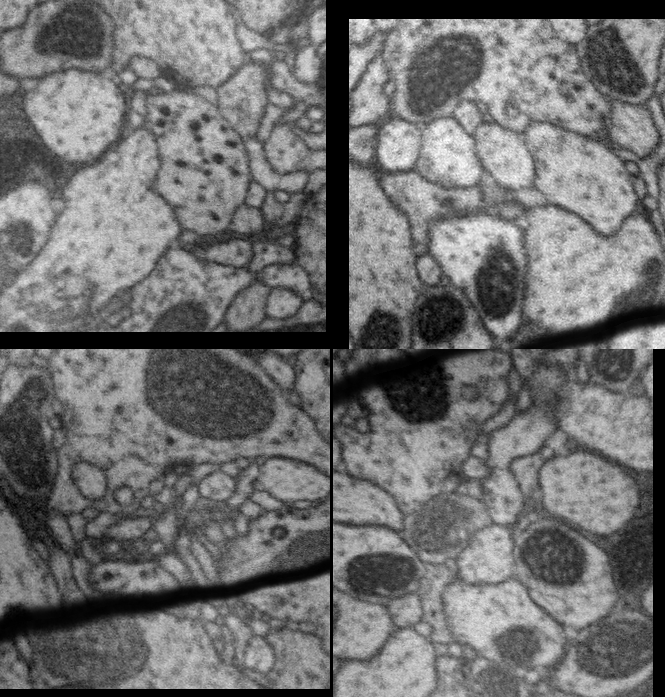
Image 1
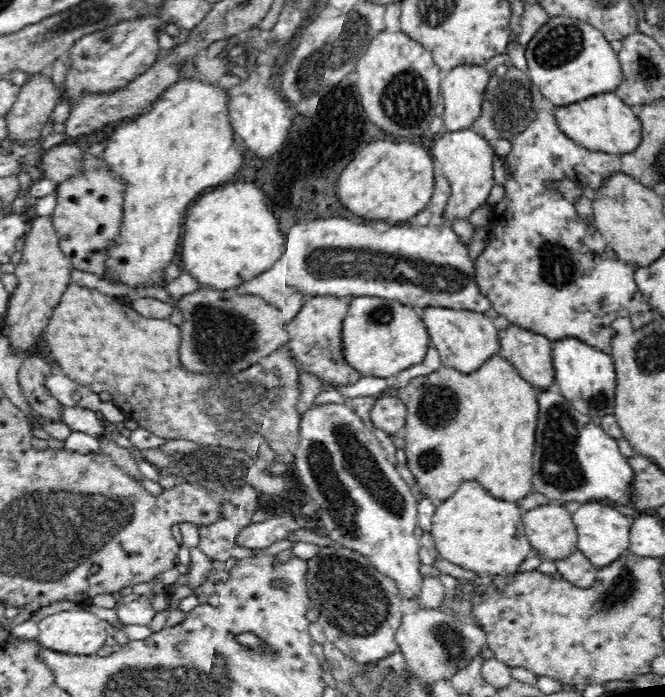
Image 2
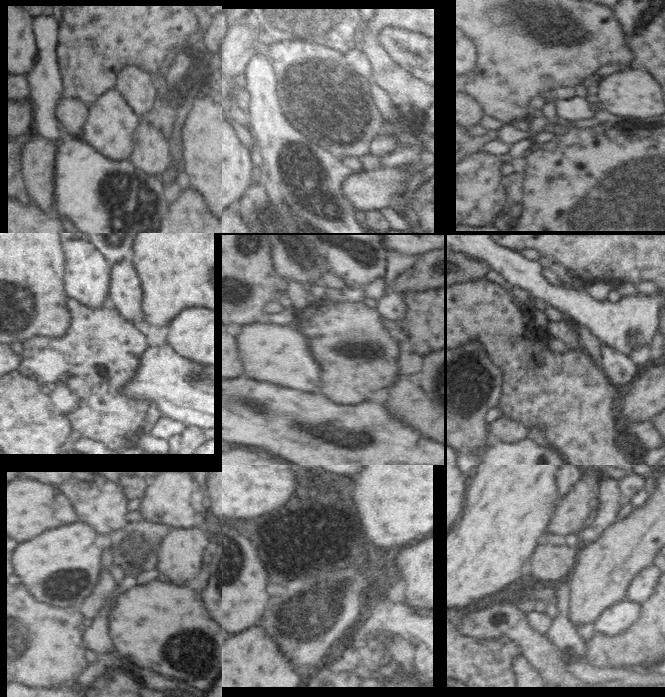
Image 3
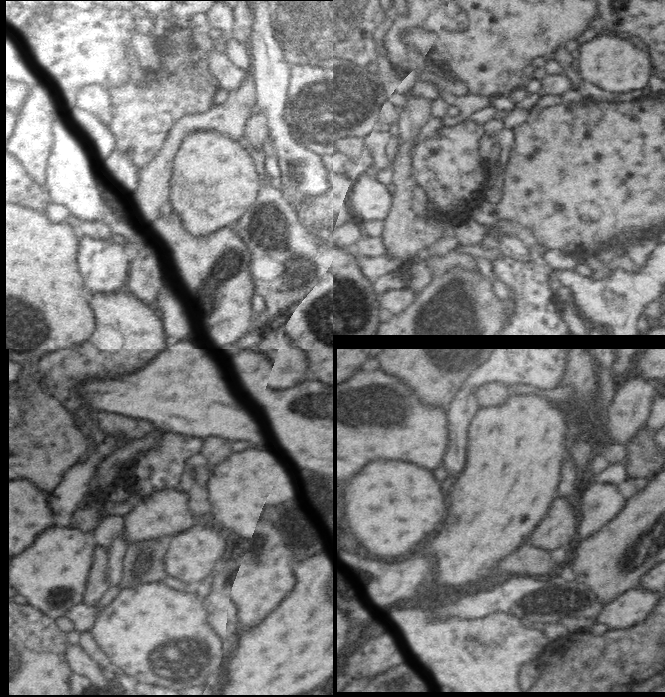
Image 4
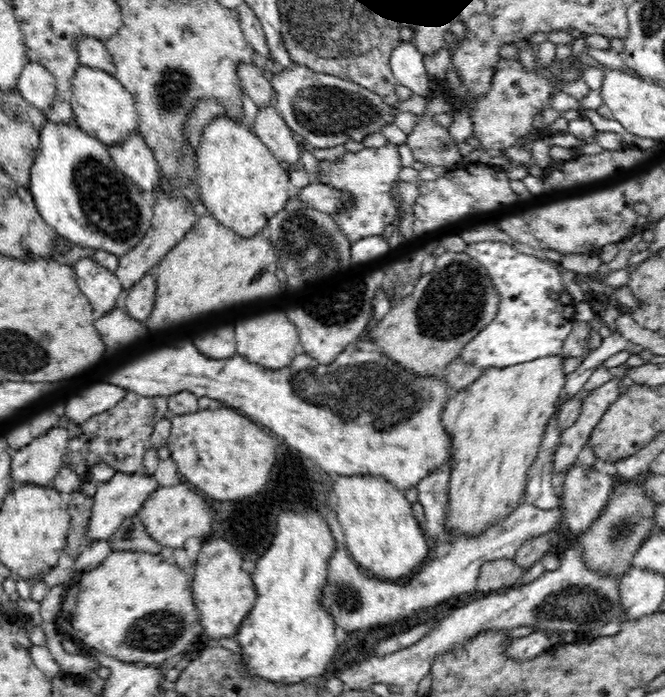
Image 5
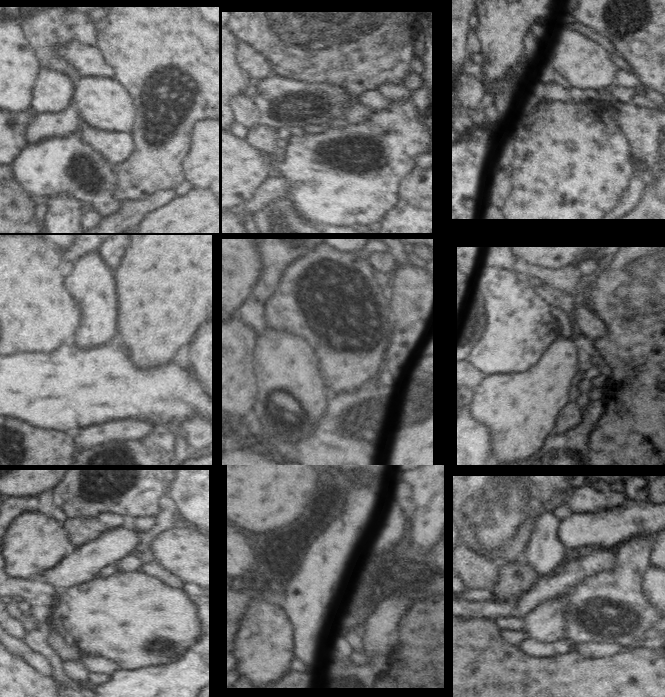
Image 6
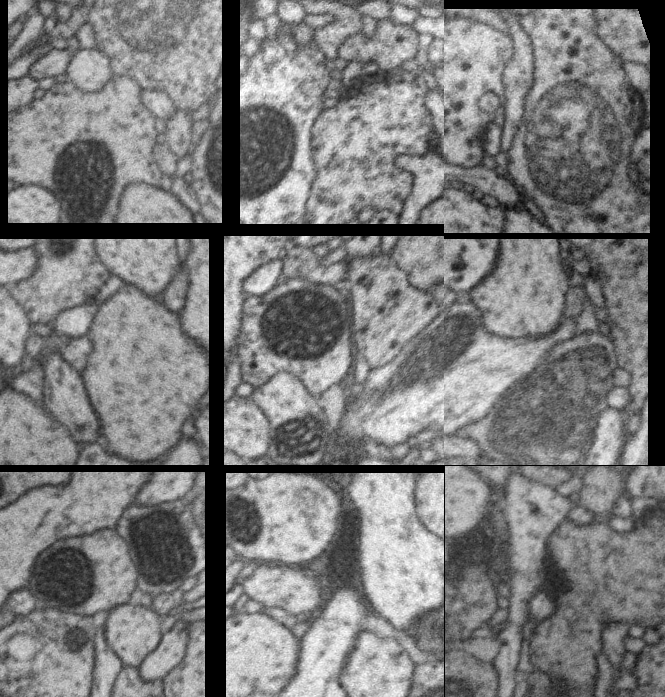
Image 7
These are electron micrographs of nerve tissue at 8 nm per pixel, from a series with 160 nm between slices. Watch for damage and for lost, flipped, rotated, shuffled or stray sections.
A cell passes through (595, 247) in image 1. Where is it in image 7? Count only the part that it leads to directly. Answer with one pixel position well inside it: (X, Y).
(150, 370)

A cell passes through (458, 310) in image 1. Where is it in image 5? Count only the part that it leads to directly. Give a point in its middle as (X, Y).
(98, 284)

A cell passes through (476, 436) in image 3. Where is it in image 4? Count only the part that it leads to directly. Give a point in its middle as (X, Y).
(452, 320)

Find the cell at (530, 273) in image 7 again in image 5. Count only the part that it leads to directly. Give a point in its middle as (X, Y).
(500, 417)

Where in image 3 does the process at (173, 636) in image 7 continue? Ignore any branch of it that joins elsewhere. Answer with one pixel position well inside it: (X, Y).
(175, 497)

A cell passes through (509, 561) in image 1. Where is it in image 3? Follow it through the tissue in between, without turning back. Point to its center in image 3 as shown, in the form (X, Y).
(180, 557)

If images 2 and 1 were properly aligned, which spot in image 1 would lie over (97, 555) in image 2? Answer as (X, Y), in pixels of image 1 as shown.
(260, 541)

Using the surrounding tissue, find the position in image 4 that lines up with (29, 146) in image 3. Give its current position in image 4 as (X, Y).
(33, 137)

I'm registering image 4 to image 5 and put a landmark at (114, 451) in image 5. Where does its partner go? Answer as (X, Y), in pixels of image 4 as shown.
(138, 488)

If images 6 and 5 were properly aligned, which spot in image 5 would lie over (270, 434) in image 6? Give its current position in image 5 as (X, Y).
(246, 386)

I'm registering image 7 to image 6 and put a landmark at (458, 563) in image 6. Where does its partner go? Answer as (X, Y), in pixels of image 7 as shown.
(548, 470)

